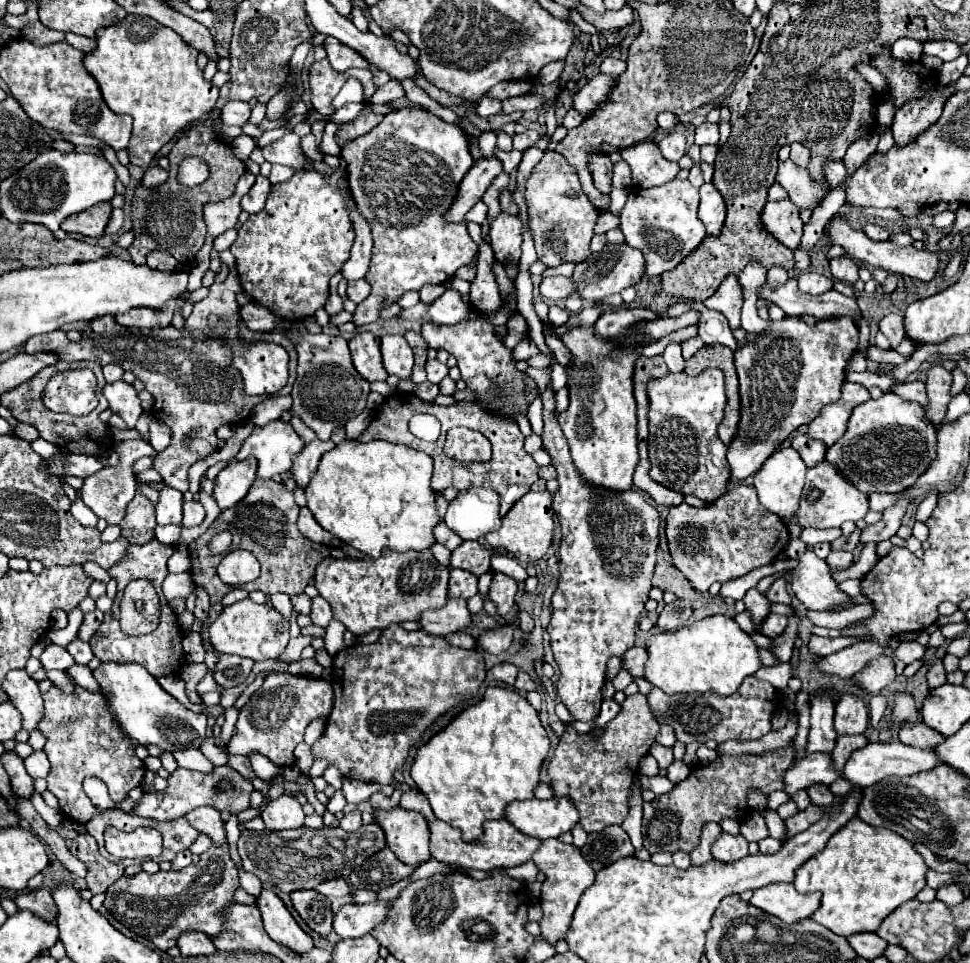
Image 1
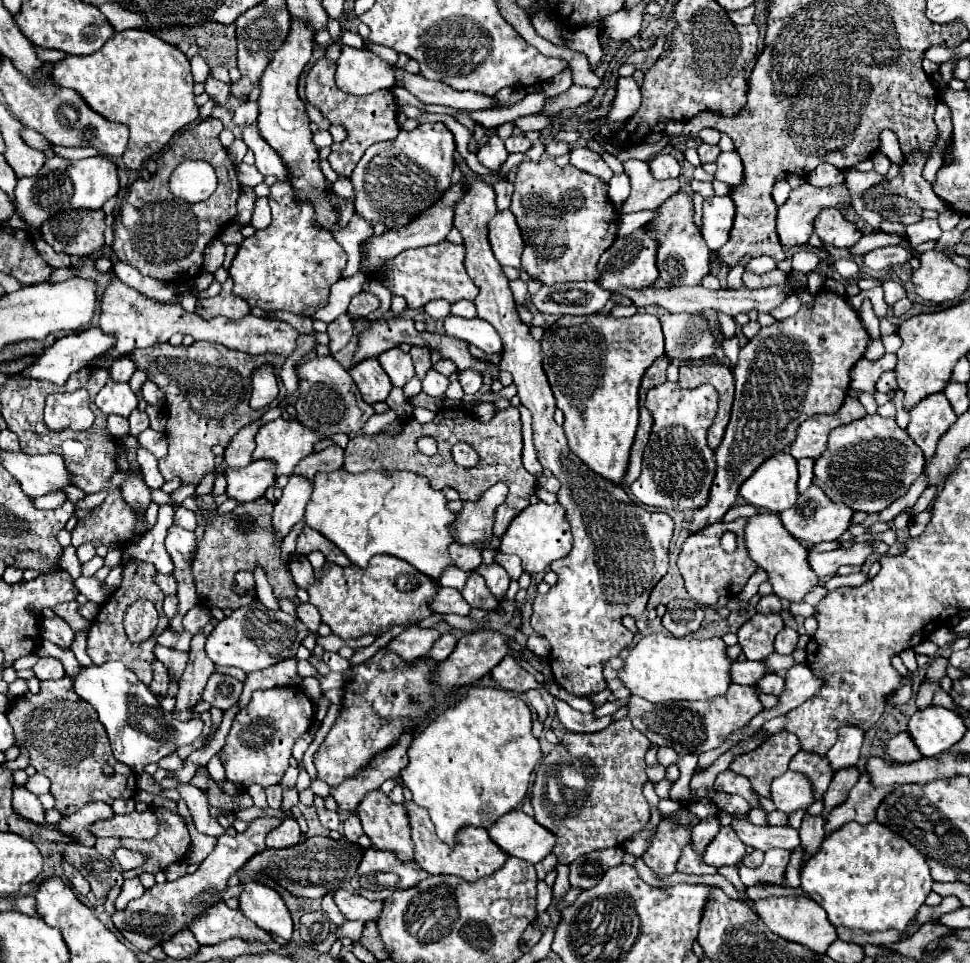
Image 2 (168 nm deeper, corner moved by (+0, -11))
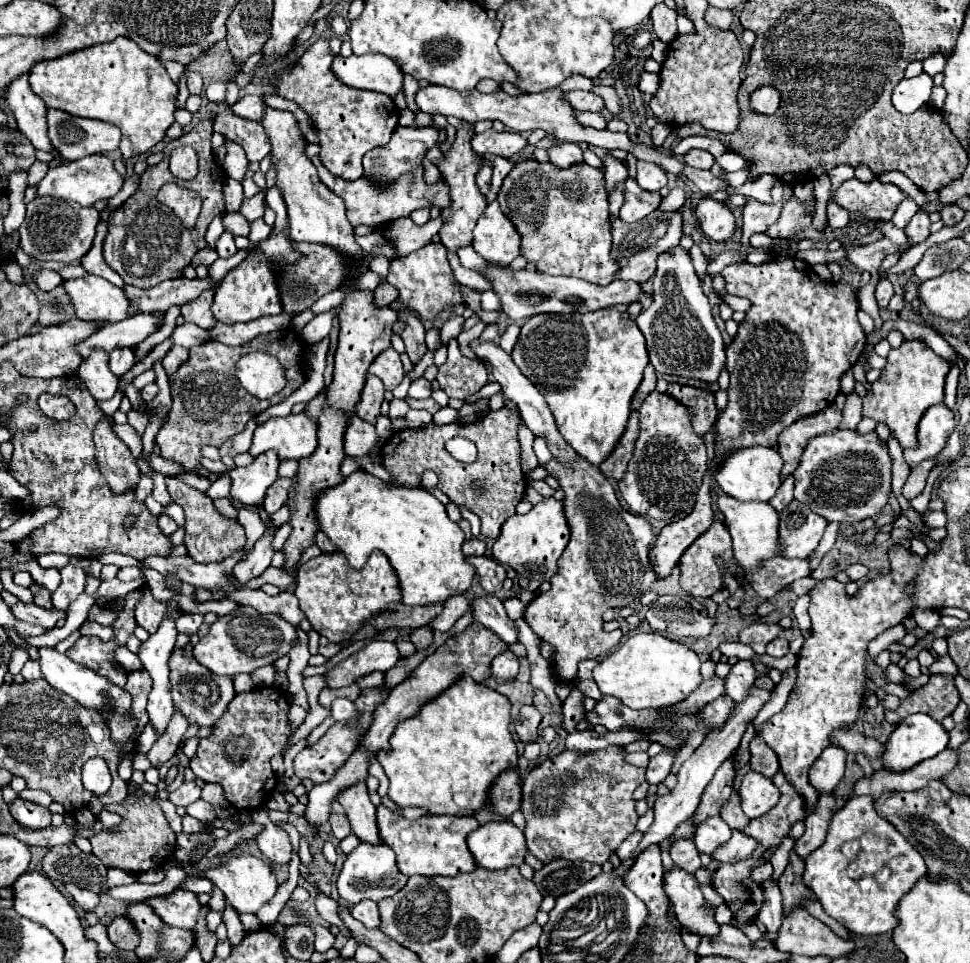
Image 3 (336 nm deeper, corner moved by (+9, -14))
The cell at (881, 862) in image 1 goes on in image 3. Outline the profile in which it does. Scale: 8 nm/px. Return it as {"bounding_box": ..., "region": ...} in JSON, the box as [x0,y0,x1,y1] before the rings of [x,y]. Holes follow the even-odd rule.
{"bounding_box":[803,795,927,935],"region":[[[859,795],[851,797],[841,809],[837,809],[829,821],[825,843],[805,859],[805,873],[803,873],[805,885],[813,889],[825,913],[857,935],[881,935],[893,931],[899,923],[899,919],[895,917],[895,907],[899,899],[927,871],[921,853],[889,821],[877,815],[873,803],[875,803],[873,797]]]}

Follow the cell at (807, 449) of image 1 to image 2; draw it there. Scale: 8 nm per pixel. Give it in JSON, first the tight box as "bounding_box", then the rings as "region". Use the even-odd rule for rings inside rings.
{"bounding_box":[798,458,814,492],"region":[[[802,458],[798,460],[798,472],[800,472],[800,478],[798,478],[798,492],[806,492],[806,488],[812,484],[814,480],[814,460],[810,458]]]}

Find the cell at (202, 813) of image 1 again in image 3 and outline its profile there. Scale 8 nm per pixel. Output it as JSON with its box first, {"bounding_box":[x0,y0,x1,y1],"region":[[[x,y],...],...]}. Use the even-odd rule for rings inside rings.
{"bounding_box":[169,781,201,805],"region":[[[185,781],[177,791],[173,791],[169,795],[169,801],[175,803],[175,805],[191,805],[193,801],[197,801],[201,797],[201,787],[195,783],[195,781]]]}

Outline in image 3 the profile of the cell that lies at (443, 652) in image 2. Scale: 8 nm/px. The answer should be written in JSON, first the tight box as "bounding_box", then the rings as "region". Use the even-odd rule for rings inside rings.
{"bounding_box":[409,627,433,651],"region":[[[419,627],[419,629],[413,629],[409,637],[411,637],[411,643],[421,651],[421,649],[425,649],[425,647],[429,647],[429,645],[431,645],[433,631],[431,631],[431,629],[427,629],[427,627]]]}

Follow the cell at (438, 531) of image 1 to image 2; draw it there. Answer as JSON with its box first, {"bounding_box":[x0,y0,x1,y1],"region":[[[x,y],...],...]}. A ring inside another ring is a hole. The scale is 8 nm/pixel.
{"bounding_box":[448,542,482,570],"region":[[[452,542],[448,548],[448,554],[450,554],[452,562],[462,570],[474,570],[482,564],[482,556],[476,546],[462,546],[462,544]]]}

